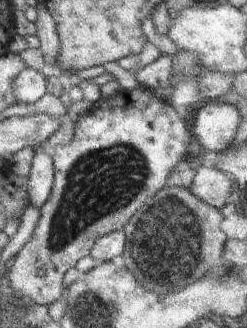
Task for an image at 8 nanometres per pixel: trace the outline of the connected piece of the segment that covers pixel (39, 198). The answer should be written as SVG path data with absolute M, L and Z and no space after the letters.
M49 151L37 152L31 165L31 173L27 179L27 195L29 206L43 207L49 199L54 183L53 159Z

